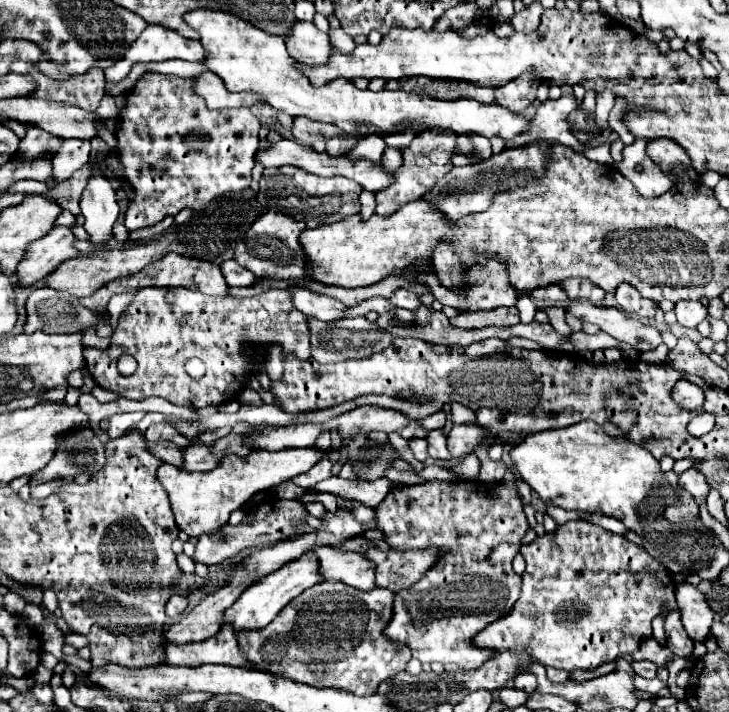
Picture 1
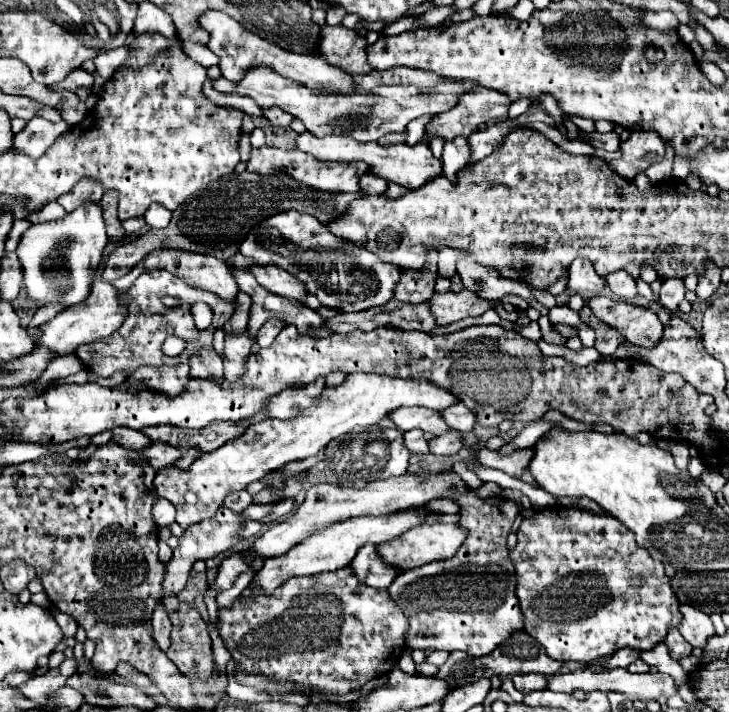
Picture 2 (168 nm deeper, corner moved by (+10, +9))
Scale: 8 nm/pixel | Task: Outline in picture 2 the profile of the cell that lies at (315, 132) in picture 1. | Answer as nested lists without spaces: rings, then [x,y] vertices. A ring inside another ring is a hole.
[[[277,106],[267,108],[267,110],[265,110],[265,116],[269,118],[269,122],[271,122],[273,126],[283,126],[283,128],[287,128],[287,126],[293,122],[293,116],[289,116],[285,110],[281,110],[281,108],[277,108]]]

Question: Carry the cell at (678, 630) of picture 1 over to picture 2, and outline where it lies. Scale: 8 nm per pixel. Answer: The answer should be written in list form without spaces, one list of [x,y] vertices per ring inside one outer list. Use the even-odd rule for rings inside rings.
[[[677,628],[669,630],[669,634],[665,636],[665,644],[667,644],[667,648],[669,648],[669,652],[675,660],[681,660],[681,658],[689,656],[691,650],[693,650],[693,646],[679,634]]]

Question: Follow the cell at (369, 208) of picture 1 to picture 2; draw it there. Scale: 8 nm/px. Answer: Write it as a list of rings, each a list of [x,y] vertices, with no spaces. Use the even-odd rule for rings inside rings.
[[[361,176],[361,180],[359,180],[359,188],[361,188],[361,192],[363,194],[367,194],[367,196],[371,196],[371,194],[383,194],[385,192],[385,186],[387,186],[387,182],[385,180],[381,180],[381,178],[377,178],[377,176]]]

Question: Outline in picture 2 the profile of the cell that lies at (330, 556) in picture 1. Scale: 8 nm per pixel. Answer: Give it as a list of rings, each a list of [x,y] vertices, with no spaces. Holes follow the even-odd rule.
[[[373,544],[363,546],[357,552],[357,556],[351,560],[349,568],[353,568],[353,574],[357,576],[357,580],[361,580],[363,584],[373,586],[373,588],[389,588],[393,578],[399,574],[397,568],[385,564],[379,558]]]

